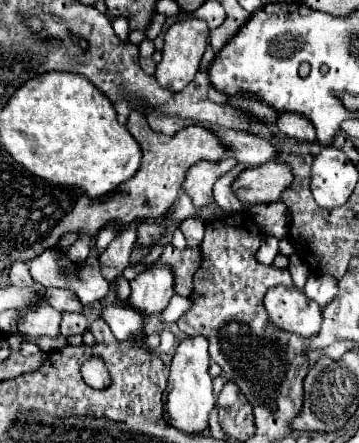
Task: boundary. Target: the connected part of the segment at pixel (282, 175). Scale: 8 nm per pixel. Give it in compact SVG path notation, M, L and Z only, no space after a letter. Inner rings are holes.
M270 161L262 167L248 167L242 171L232 189L246 203L272 203L280 201L282 193L294 181L294 173L286 161Z

